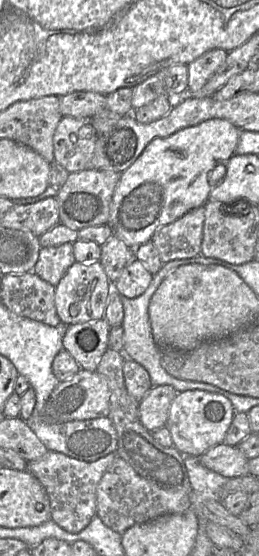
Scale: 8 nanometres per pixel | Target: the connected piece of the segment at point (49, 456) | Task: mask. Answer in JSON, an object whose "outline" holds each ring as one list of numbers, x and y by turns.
{"outline":[[48,451,39,459,28,461,27,471,44,487,50,502,51,519,57,525,70,533,78,533,88,526,96,515,97,486,117,456,115,451,96,461,86,462,60,452]]}

